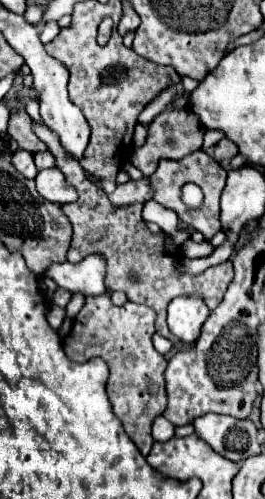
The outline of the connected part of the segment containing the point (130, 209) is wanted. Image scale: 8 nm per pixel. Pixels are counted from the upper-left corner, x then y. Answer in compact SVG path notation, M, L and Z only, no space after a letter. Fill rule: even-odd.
M32 120L32 132L48 144L48 150L56 154L56 168L60 168L66 176L66 182L74 184L80 198L74 204L64 204L62 210L68 216L74 236L72 236L72 246L68 250L68 262L78 264L90 254L100 254L106 260L106 278L104 284L110 292L122 290L128 294L130 302L138 304L148 304L156 310L158 320L156 320L156 332L164 338L174 340L174 336L168 330L166 324L166 306L170 304L172 298L176 296L188 296L188 294L202 294L202 298L208 300L222 300L228 284L234 278L234 268L232 262L224 262L220 266L212 266L204 270L198 276L192 276L188 272L178 272L176 266L182 258L180 246L172 240L170 234L160 232L152 234L142 220L142 204L128 204L128 206L114 206L108 198L108 194L88 176L84 174L82 166L74 156L70 156L64 146L60 144L60 138L44 124L38 124ZM132 276L138 276L140 282L132 282Z

